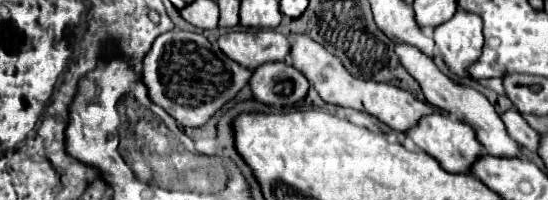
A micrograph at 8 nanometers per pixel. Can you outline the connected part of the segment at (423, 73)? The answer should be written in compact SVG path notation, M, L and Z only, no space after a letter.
M396 45L396 53L398 53L402 65L408 69L408 73L420 83L426 101L430 105L434 105L434 107L438 107L438 109L454 115L456 119L472 125L472 129L478 135L478 141L484 145L484 151L488 155L494 155L494 157L522 157L522 147L506 133L506 127L504 127L502 119L498 117L498 113L490 105L490 101L480 91L476 91L472 87L466 87L466 85L460 85L454 79L446 77L434 65L434 61L430 57L426 57L420 51L414 51L410 45Z

